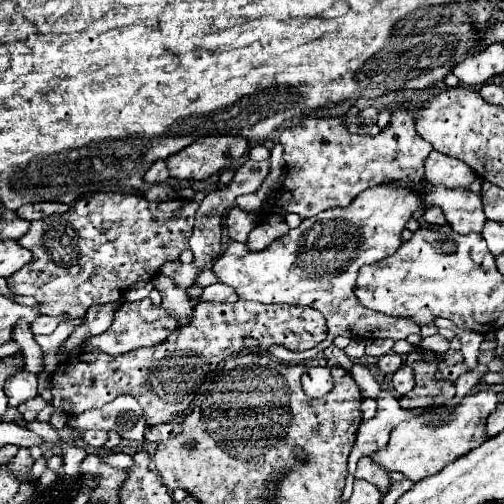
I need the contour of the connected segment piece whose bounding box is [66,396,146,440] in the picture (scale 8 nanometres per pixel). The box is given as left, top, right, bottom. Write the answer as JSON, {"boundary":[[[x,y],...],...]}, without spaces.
{"boundary":[[[118,396],[114,402],[102,406],[100,410],[88,410],[84,414],[68,416],[66,424],[74,432],[114,430],[128,440],[142,440],[146,430],[144,410],[138,400],[130,396]]]}

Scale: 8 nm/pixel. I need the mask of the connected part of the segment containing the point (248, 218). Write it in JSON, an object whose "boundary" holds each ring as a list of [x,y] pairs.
{"boundary":[[[230,208],[228,218],[226,218],[226,228],[228,236],[234,238],[236,242],[246,242],[250,230],[252,230],[252,214],[236,208]]]}

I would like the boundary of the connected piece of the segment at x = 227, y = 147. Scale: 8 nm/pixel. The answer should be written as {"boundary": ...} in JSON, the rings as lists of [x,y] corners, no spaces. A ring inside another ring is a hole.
{"boundary":[[[218,136],[218,138],[200,138],[200,142],[194,142],[182,150],[182,154],[174,154],[174,158],[168,158],[166,164],[170,166],[170,174],[180,180],[208,180],[212,174],[224,168],[232,168],[250,152],[250,144],[242,136]]]}

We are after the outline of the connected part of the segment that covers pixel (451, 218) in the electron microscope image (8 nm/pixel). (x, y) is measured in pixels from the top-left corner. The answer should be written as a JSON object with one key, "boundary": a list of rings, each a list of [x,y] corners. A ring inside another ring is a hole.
{"boundary":[[[442,186],[424,188],[422,192],[426,194],[426,206],[438,206],[444,210],[444,216],[456,234],[470,234],[482,230],[486,216],[478,194],[470,190],[446,190]]]}

